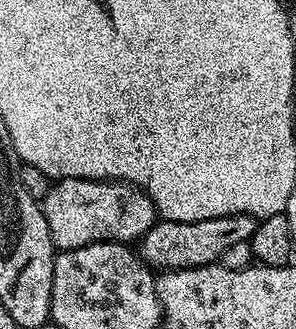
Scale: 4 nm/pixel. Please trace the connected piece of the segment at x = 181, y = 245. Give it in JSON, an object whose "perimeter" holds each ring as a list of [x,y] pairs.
{"perimeter":[[[247,213],[225,215],[204,221],[156,220],[155,225],[144,237],[138,238],[137,252],[146,265],[155,271],[168,269],[192,269],[202,265],[214,265],[225,255],[233,243],[250,241],[257,221]]]}

